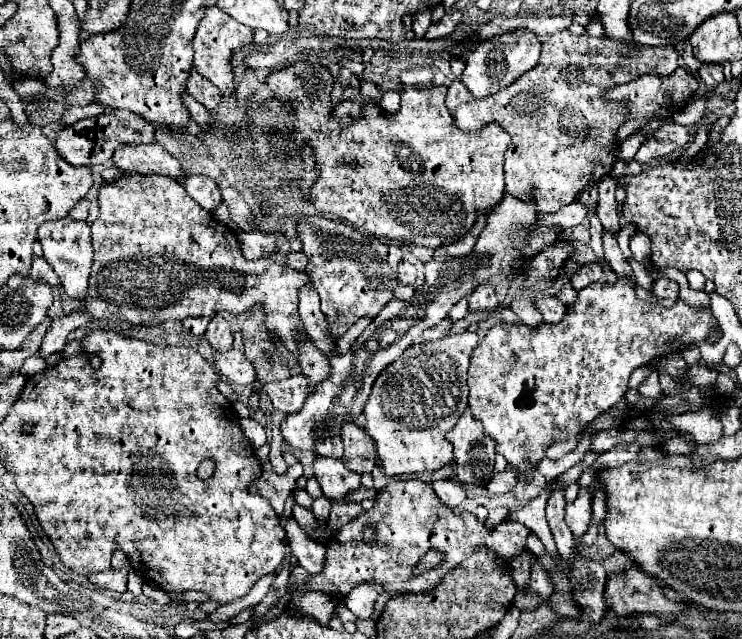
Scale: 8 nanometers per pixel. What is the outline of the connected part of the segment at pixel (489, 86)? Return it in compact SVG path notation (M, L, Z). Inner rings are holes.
M515 29L511 33L503 33L493 39L487 39L485 43L481 43L481 47L473 47L473 51L469 51L469 55L465 55L467 69L461 77L461 81L467 85L467 89L477 99L493 95L499 89L511 85L525 71L535 67L539 63L539 49L541 49L539 37L525 29Z

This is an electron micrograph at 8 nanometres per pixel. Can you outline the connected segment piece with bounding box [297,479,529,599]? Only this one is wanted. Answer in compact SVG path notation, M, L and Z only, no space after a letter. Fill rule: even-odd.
M399 479L391 481L385 489L381 489L375 497L373 509L365 511L357 519L343 525L329 541L327 541L327 559L325 567L317 575L309 575L303 585L297 585L297 593L319 591L327 593L329 597L345 597L353 587L365 581L376 581L383 585L389 593L399 591L413 591L425 593L434 589L441 577L465 561L475 547L489 547L495 549L503 559L511 559L517 551L525 549L525 539L529 529L521 523L499 523L489 531L485 521L479 521L473 513L455 513L443 503L431 489L429 483L417 479ZM363 525L373 525L377 529L377 537L381 541L369 545L361 537ZM429 549L439 549L443 553L444 561L439 568L421 574L413 575L413 567L421 559L421 555ZM335 555L349 555L349 557L335 557Z

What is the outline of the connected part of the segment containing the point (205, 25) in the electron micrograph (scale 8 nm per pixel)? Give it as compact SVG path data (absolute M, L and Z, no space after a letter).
M209 7L209 11L205 11L195 39L193 39L193 49L195 49L195 67L197 71L207 77L213 85L217 85L221 89L223 95L233 93L233 71L229 65L229 57L235 49L247 45L253 41L253 29L237 23L231 15L227 15L225 11L221 11L219 7Z

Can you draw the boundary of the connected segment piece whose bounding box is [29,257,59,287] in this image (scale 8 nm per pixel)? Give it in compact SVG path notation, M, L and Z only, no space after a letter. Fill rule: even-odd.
M33 257L33 263L31 263L31 271L29 271L29 273L33 275L33 279L45 281L45 283L49 283L51 287L59 283L57 273L53 271L53 267L47 265L47 261L45 261L43 257Z

